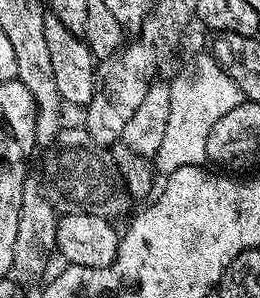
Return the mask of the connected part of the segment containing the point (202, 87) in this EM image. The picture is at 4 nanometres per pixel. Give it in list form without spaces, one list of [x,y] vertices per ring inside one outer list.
[[[209,52],[200,54],[169,86],[168,127],[164,130],[160,151],[152,158],[153,168],[162,175],[169,175],[180,167],[205,166],[208,161],[205,148],[212,127],[244,101],[240,87],[236,87]]]

